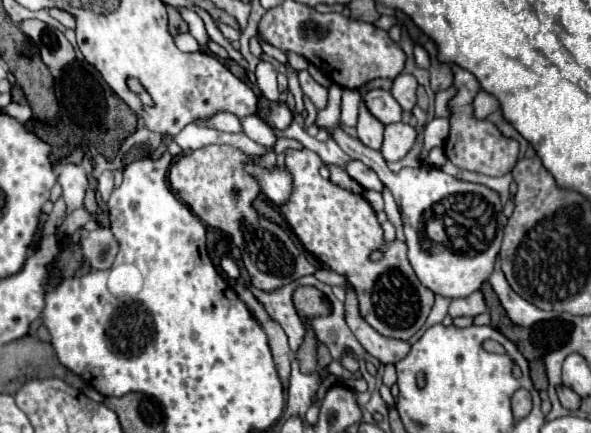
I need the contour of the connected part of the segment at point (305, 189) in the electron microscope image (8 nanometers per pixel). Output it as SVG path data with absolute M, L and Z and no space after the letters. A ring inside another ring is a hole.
M286 149L286 167L292 175L292 193L280 205L280 213L294 229L306 251L316 255L326 267L344 275L354 287L360 315L380 335L408 341L424 323L434 305L434 293L420 285L406 257L406 243L394 241L382 261L370 261L370 251L382 245L382 227L370 203L350 193L330 179L322 179L318 169L322 159L310 149Z

